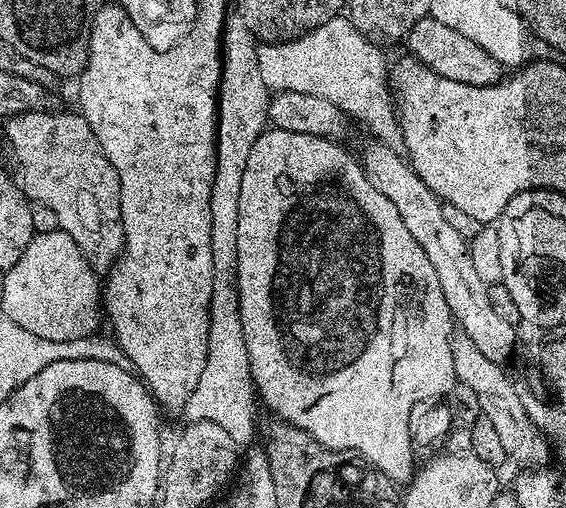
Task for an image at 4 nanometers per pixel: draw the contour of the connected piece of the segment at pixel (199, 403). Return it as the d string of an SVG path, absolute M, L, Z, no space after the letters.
M230 17L226 20L226 27L222 30L222 80L218 86L218 144L216 145L216 177L212 181L212 261L214 262L214 288L212 289L212 301L210 302L210 324L208 325L208 341L206 342L206 364L204 373L198 375L198 384L196 389L192 389L192 397L188 397L184 408L184 415L187 420L193 421L212 421L232 437L232 441L240 449L246 449L251 446L250 441L254 437L254 405L256 403L256 392L254 390L254 378L250 376L250 362L248 361L248 345L244 345L244 325L240 325L240 309L238 308L238 293L236 290L236 268L238 265L238 254L236 253L236 225L240 217L240 181L244 178L244 168L248 166L248 156L252 154L252 145L262 136L262 132L267 130L268 120L266 110L270 104L271 92L267 91L264 80L260 77L260 61L258 60L259 40L254 38L252 29L244 25L244 21L237 17Z

